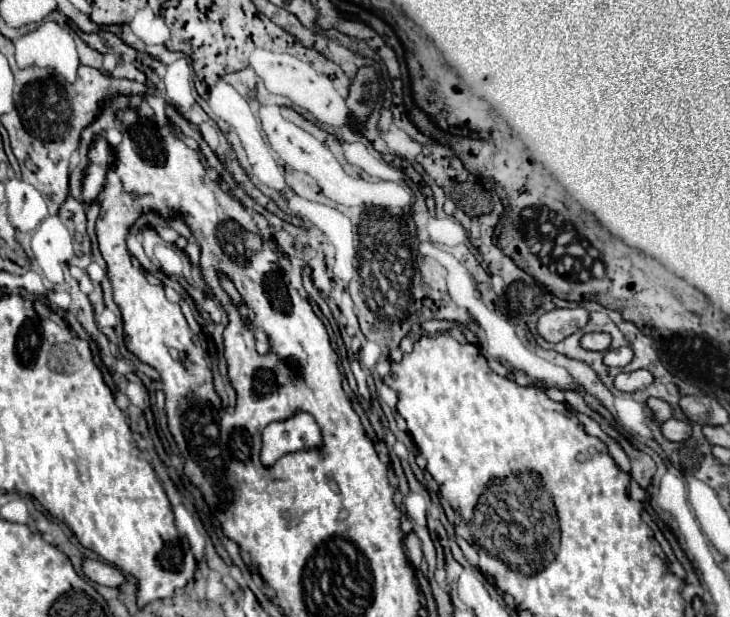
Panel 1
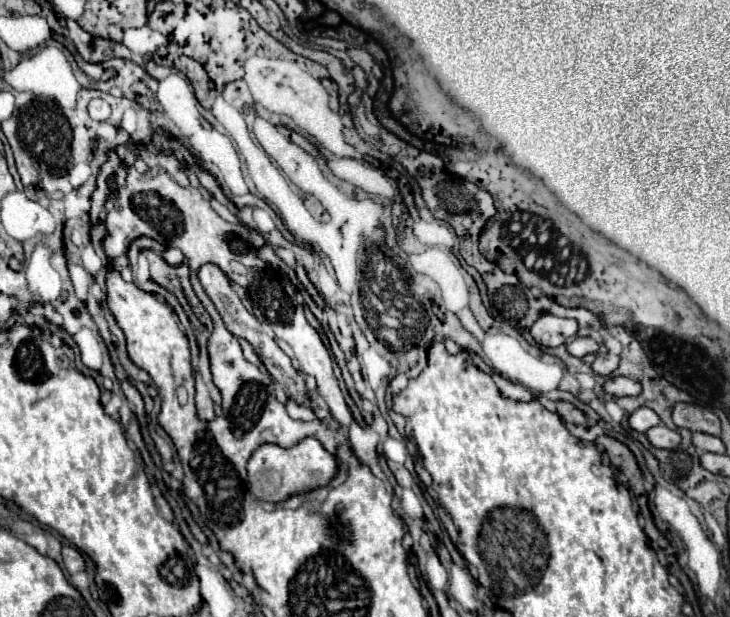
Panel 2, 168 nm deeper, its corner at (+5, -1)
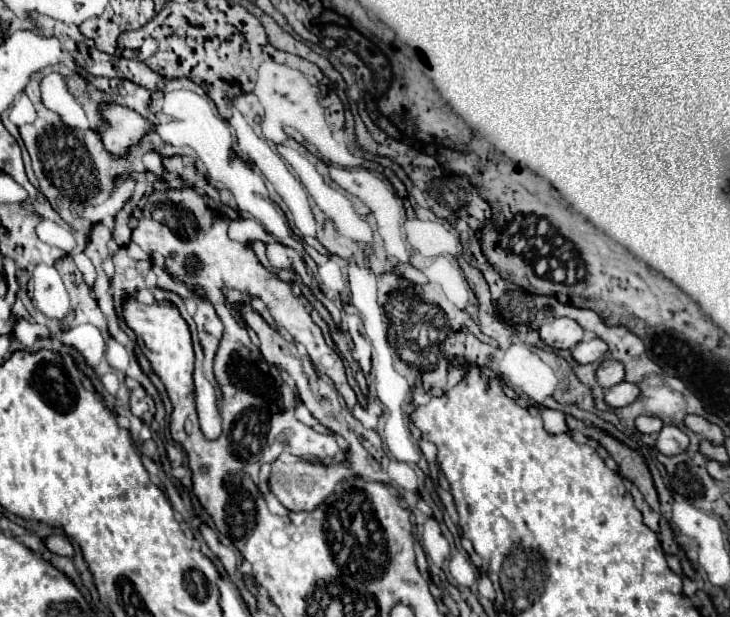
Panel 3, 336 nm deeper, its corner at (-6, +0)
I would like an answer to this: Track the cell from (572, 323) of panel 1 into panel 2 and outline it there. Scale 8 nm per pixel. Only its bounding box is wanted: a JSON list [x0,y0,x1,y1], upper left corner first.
[530,314,578,346]

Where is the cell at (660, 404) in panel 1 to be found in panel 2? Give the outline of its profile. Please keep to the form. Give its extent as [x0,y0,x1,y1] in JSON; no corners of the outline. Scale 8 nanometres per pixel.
[628,408,660,432]

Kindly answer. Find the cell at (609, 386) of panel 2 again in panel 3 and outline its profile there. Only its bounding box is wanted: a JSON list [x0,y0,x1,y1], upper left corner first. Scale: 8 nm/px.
[605,381,639,407]

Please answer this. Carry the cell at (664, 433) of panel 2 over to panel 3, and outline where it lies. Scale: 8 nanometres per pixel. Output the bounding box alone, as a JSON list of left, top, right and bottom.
[657,425,689,455]

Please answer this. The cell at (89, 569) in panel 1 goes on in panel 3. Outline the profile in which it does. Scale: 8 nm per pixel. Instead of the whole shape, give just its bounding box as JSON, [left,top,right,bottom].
[45,535,75,559]

